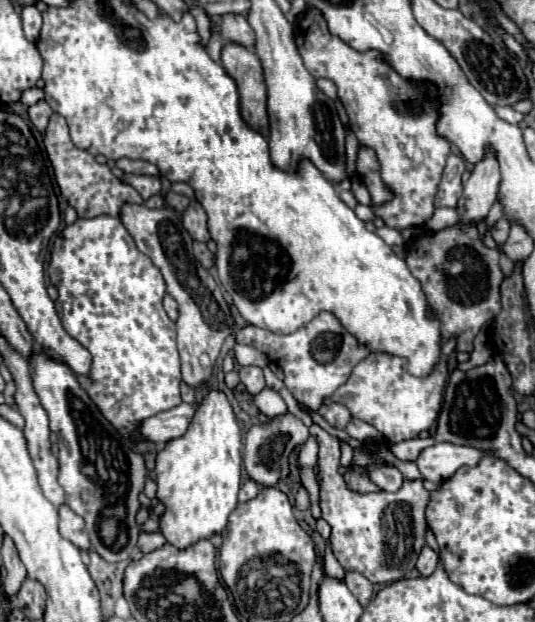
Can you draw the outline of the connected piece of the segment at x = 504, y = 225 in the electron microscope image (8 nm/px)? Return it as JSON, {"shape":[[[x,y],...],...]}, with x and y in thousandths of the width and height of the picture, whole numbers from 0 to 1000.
{"shape":[[[936,350],[936,354],[925,360],[925,367],[921,367],[921,383],[925,383],[929,392],[940,392],[940,389],[948,386],[948,379],[951,379],[951,363],[955,363],[955,357],[951,357],[948,350]]]}

